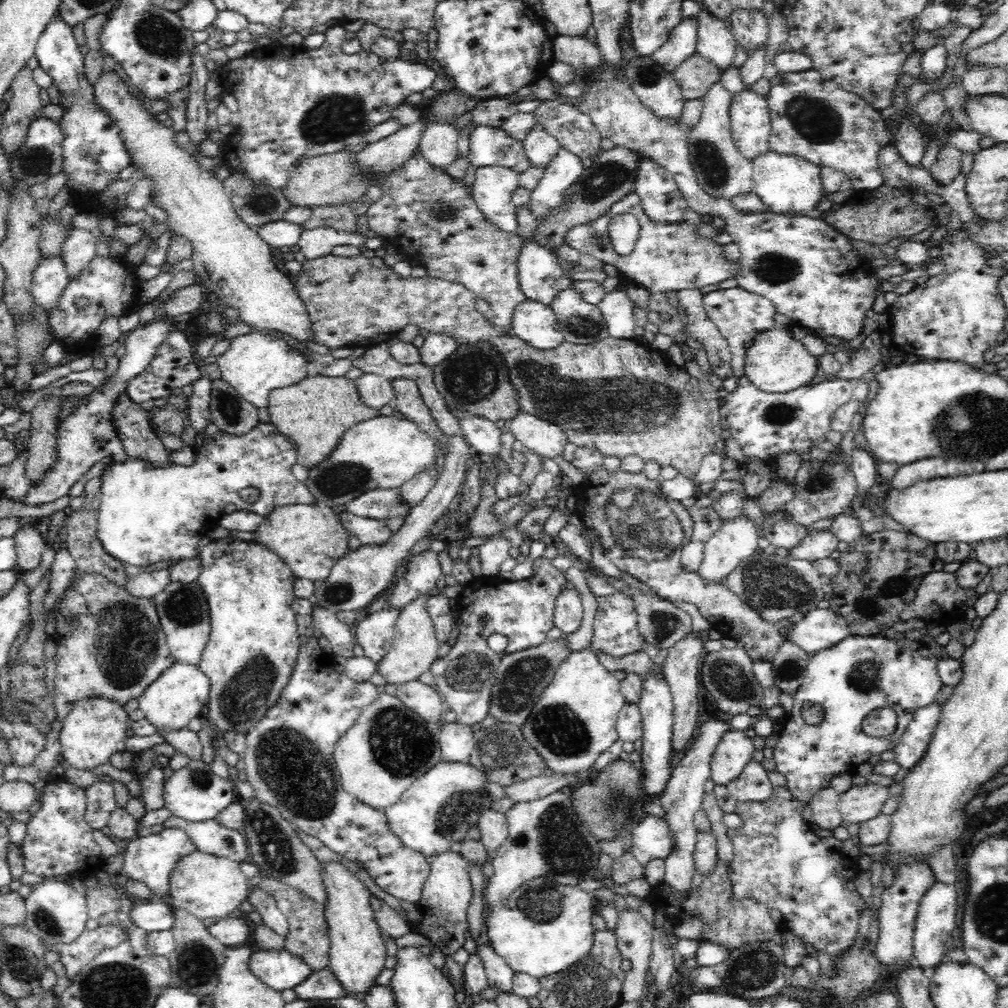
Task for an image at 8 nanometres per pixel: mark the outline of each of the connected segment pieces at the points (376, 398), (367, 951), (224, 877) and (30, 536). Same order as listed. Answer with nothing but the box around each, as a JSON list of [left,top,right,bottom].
[[353,373,395,410],[322,861,387,999],[170,850,249,918],[13,520,48,572]]

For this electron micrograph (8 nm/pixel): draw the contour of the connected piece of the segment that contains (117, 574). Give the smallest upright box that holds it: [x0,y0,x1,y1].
[65,475,127,587]

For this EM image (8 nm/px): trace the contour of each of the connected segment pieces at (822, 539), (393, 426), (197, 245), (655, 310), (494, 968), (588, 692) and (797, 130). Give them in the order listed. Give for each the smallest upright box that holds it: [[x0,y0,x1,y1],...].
[[789,529,840,562],[304,415,436,509],[93,70,314,343],[565,191,739,344],[476,941,514,992],[523,649,626,773],[766,70,894,194]]

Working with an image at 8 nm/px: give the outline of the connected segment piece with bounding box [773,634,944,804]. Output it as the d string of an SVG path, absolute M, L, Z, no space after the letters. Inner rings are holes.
M848 635L830 648L811 655L803 678L794 699L794 708L785 716L786 726L779 733L778 743L774 748L773 760L775 770L784 774L786 786L800 802L808 804L812 797L823 788L829 786L831 778L840 773L853 771L856 766L867 762L872 755L881 755L888 750L894 750L900 738L904 735L915 713L921 707L928 707L935 703L943 688L937 662L940 655L932 643L926 641L912 641L905 637L896 640L886 636L856 636ZM807 704L822 705L825 711L824 720L816 726L809 726L801 716L802 707ZM880 708L892 708L898 718L897 730L890 736L882 738L868 736L863 731L863 721L866 716Z

